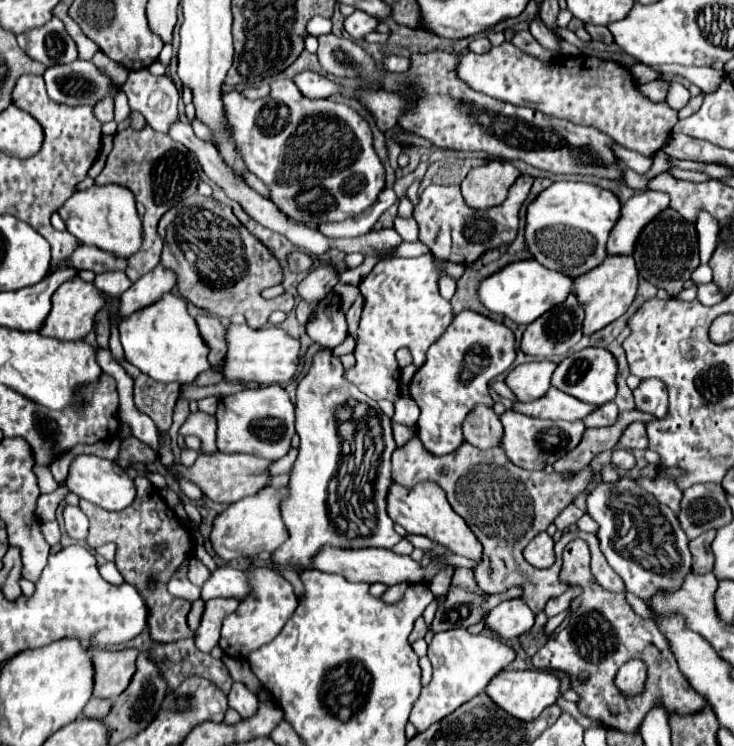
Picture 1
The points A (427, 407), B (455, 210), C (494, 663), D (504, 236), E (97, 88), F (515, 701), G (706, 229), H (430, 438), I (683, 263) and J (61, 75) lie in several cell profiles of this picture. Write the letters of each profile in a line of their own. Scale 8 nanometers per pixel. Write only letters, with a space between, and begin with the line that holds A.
A H
B D
C
E J
F
G
I

